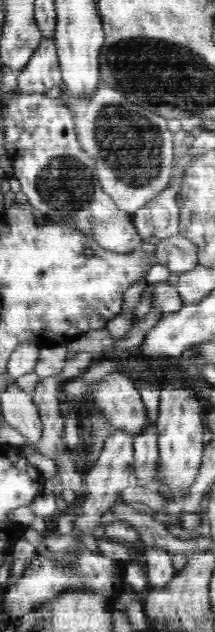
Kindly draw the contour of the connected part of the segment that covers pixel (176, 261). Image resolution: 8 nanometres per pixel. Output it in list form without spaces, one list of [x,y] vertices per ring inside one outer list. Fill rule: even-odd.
[[[180,233],[162,239],[157,248],[157,261],[167,265],[170,271],[178,275],[198,266],[198,249],[196,245]]]

